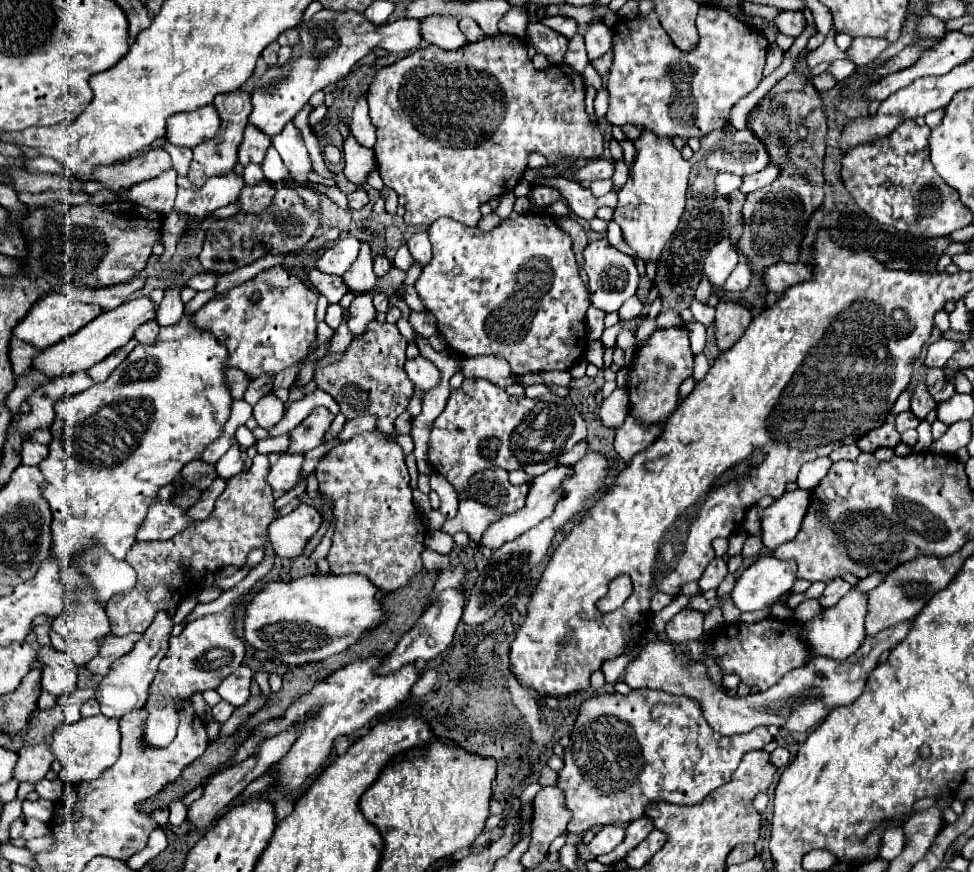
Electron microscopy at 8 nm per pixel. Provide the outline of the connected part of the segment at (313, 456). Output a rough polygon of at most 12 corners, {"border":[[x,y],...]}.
{"border":[[340,439],[318,445],[304,453],[300,481],[316,469],[328,449],[340,445]]}

